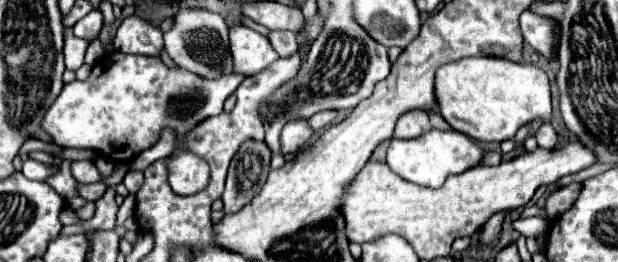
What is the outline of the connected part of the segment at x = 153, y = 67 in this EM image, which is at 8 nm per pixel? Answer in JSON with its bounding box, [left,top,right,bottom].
[42,52,244,194]

